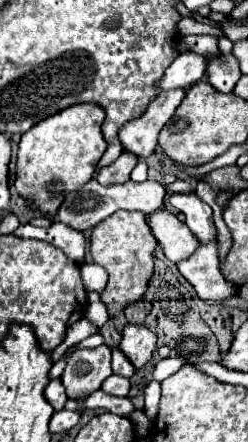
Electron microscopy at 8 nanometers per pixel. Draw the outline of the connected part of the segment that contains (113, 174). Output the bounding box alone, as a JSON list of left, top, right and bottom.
[97,153,137,185]

